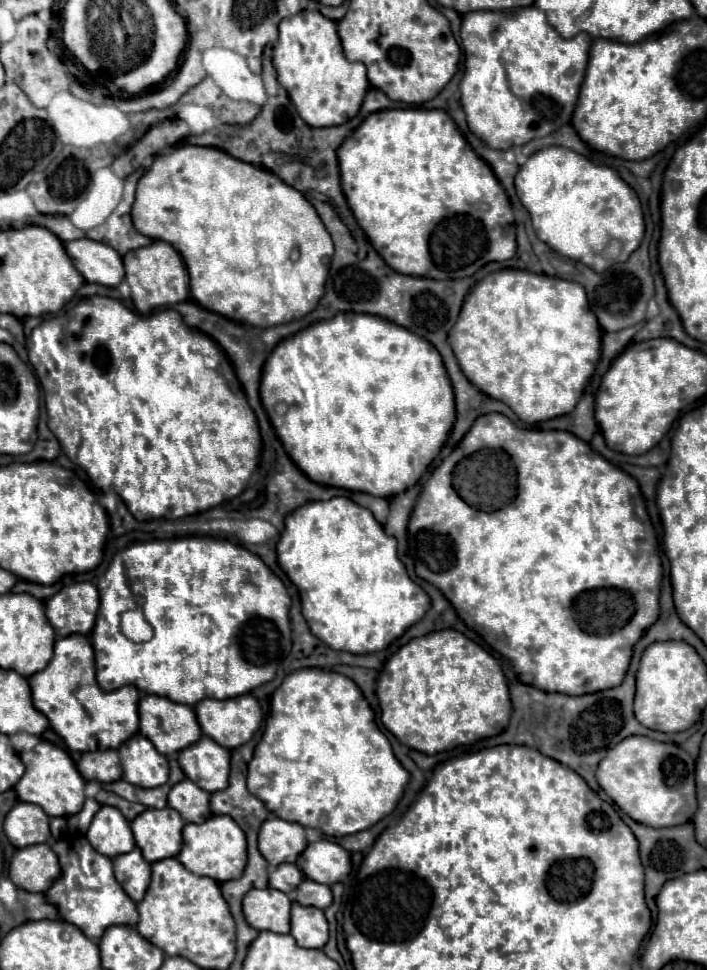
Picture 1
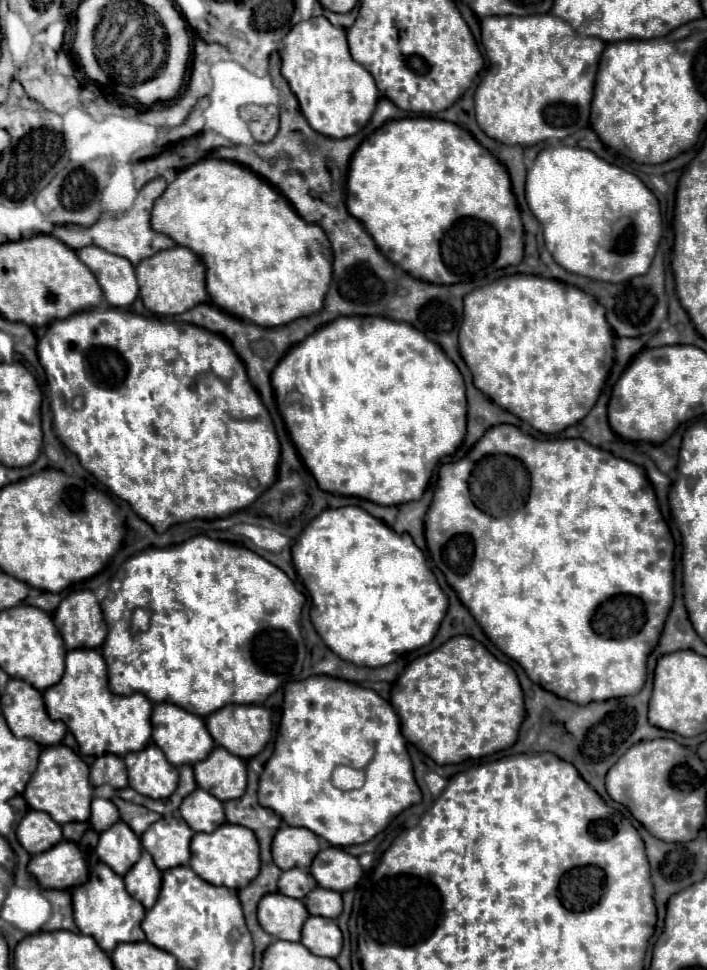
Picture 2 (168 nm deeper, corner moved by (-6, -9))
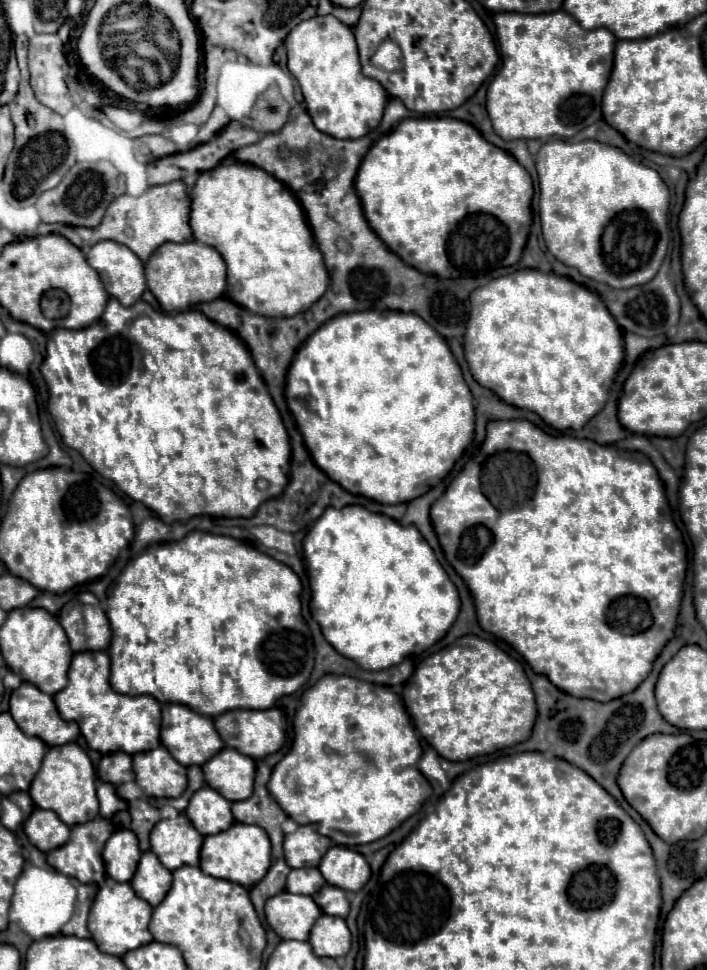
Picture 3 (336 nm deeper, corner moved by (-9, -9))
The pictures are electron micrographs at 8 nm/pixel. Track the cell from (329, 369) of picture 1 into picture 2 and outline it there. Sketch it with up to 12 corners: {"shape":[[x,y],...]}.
{"shape":[[341,316],[271,372],[317,486],[419,500],[465,384],[423,332]]}

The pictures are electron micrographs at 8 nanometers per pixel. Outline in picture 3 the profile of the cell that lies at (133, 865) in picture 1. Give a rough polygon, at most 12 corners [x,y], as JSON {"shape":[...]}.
{"shape":[[152,850],[142,854],[130,884],[156,908],[172,886],[172,872]]}

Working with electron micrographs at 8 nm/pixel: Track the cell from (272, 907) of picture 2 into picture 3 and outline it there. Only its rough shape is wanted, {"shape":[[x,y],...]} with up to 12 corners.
{"shape":[[282,892],[266,920],[284,940],[308,940],[322,910]]}

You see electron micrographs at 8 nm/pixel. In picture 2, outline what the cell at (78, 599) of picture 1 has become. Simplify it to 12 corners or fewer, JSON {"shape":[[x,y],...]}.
{"shape":[[91,590],[71,592],[53,622],[67,650],[107,636]]}

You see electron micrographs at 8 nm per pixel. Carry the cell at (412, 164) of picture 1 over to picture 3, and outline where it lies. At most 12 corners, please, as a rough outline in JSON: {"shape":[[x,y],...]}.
{"shape":[[468,122],[364,156],[370,228],[416,270],[520,260],[530,174]]}

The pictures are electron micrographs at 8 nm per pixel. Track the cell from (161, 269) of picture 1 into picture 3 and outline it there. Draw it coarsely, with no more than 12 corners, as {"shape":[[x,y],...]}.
{"shape":[[166,242],[146,262],[162,310],[226,290],[222,256],[202,242]]}

